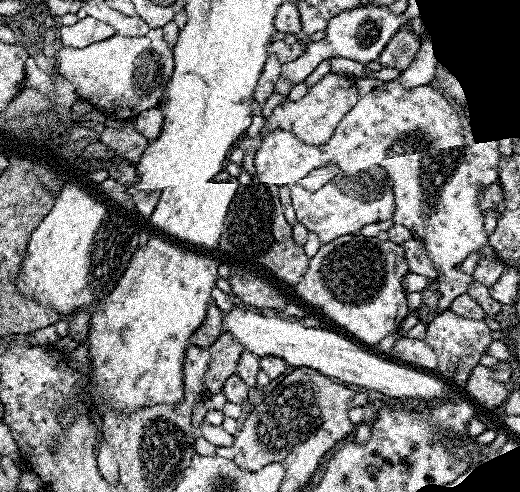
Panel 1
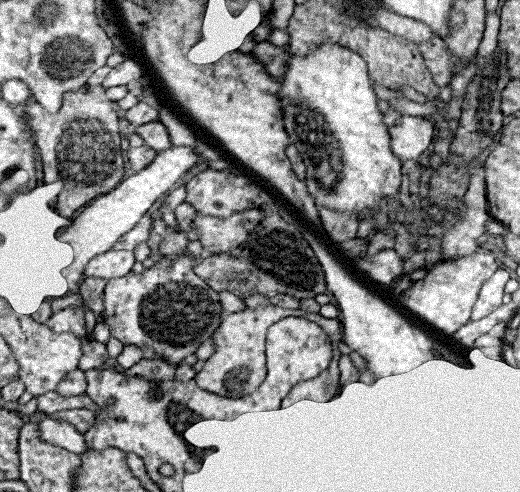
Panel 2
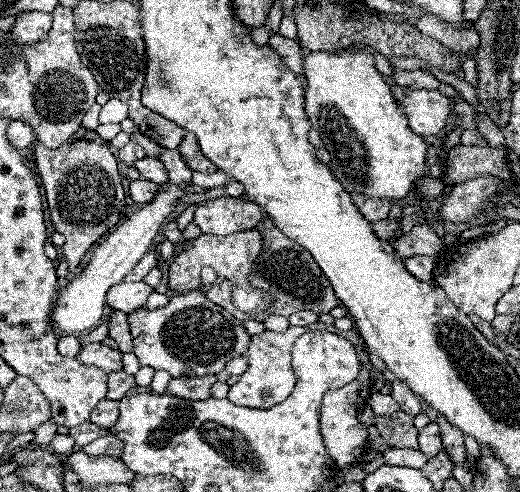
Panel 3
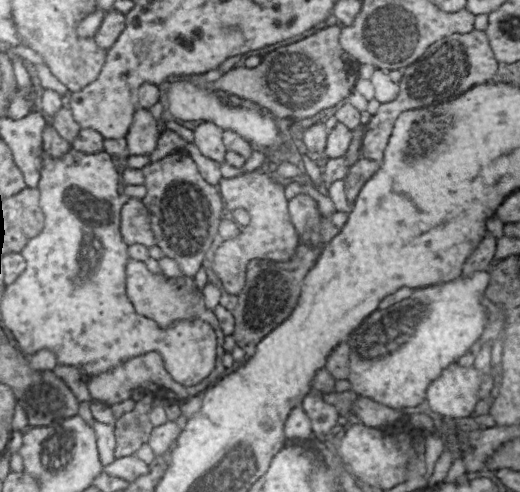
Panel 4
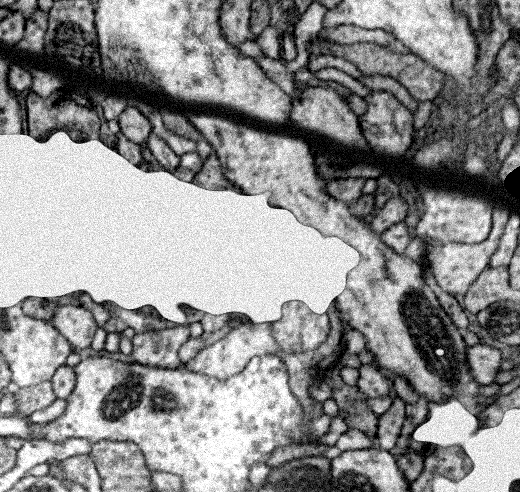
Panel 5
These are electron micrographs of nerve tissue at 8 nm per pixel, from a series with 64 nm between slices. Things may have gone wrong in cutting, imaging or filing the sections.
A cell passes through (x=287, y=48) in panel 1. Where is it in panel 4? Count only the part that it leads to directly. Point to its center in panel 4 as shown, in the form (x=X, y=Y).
(x=132, y=430)

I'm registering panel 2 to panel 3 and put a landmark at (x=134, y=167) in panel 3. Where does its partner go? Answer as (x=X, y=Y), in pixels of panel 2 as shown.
(x=138, y=131)

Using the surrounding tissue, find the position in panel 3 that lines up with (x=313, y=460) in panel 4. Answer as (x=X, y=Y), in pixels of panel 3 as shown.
(x=461, y=259)

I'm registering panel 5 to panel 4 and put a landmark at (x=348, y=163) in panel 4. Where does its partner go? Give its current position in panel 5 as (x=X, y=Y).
(x=158, y=123)

